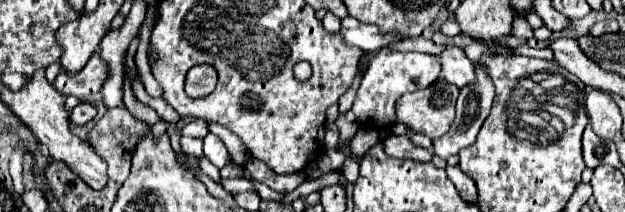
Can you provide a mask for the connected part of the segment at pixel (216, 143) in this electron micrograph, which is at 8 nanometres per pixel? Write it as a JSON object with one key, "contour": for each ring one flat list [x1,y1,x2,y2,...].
{"contour":[[209,133,209,135,203,139,203,143,205,143,205,157,207,157,211,163,219,163,219,167,225,167,227,159,229,159,229,163,233,163,233,161,231,161,231,155,227,157,227,149,225,149,223,141,221,141,217,135]]}

